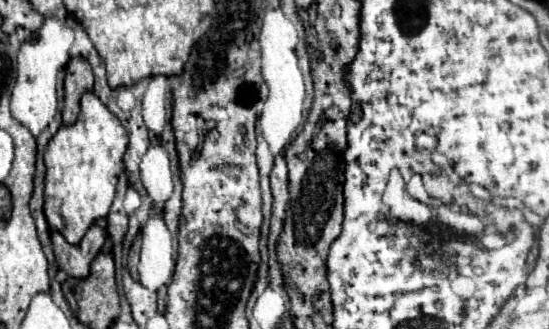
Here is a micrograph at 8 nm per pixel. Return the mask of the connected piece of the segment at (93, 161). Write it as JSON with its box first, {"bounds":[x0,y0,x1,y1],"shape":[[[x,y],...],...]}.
{"bounds":[43,91,127,243],"shape":[[[87,91],[81,97],[81,111],[73,125],[63,125],[45,149],[45,205],[43,213],[47,225],[59,231],[67,243],[79,243],[85,231],[97,221],[107,217],[117,175],[125,169],[123,155],[127,149],[127,131],[121,121],[101,103],[101,99]]]}

